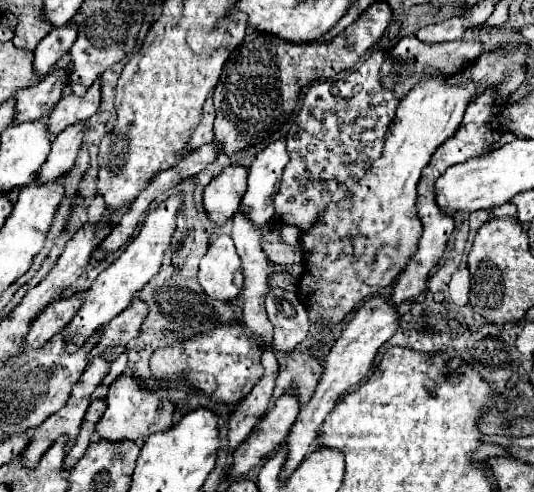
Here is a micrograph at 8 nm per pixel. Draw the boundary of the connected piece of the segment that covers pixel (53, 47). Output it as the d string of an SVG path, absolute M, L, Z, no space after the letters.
M69 22L67 26L61 28L53 28L35 48L35 74L47 74L55 68L57 60L69 52L69 48L73 46L75 38L79 32L79 24Z

